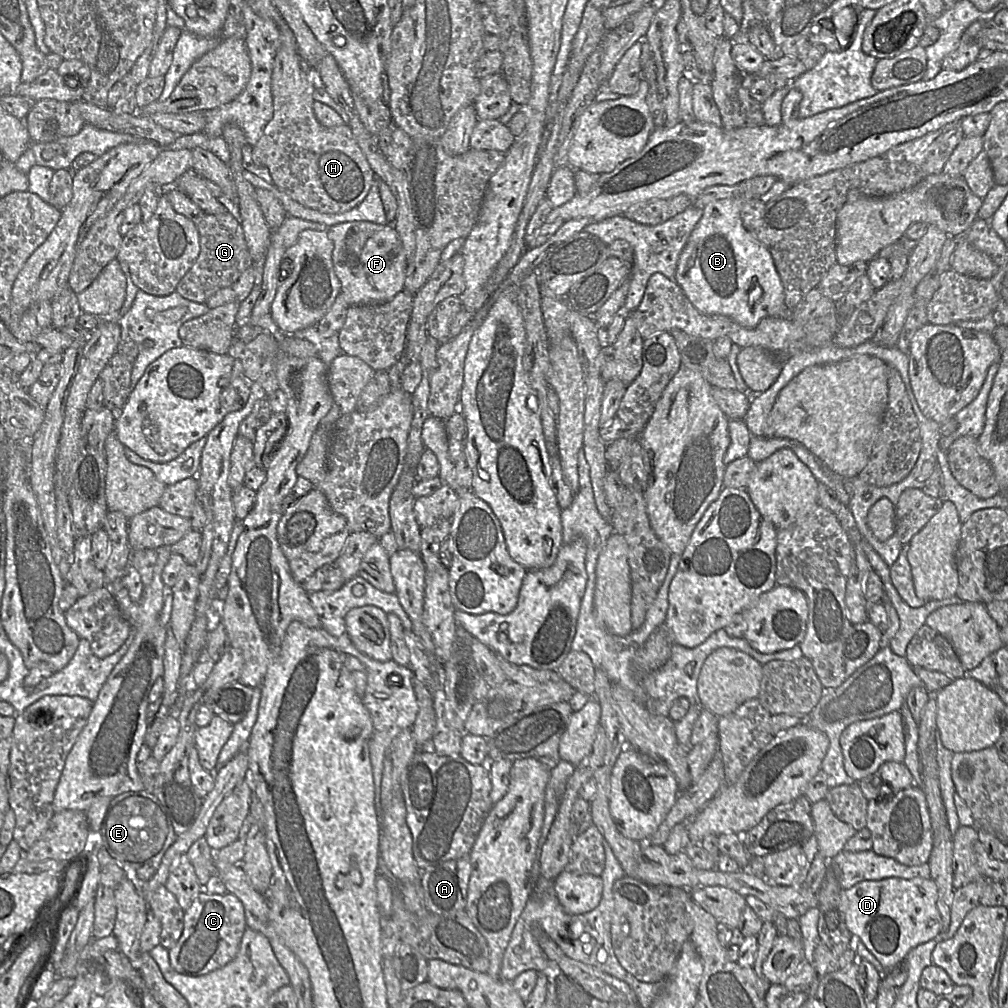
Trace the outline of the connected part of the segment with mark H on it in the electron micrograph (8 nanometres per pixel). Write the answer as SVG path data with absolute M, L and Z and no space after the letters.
M283 19L280 26L280 47L274 60L271 77L273 117L263 129L261 138L252 147L250 165L266 168L272 178L272 184L303 206L326 213L344 213L361 203L376 181L363 151L353 137L351 128L348 125L327 128L316 119L312 109L315 102L314 85L315 72L301 60L295 36Z

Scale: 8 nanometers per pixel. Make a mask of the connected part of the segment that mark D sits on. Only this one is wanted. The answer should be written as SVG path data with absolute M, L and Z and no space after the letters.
M931 878L864 880L842 889L840 899L847 928L873 954L885 972L902 962L912 948L941 933L937 886Z

